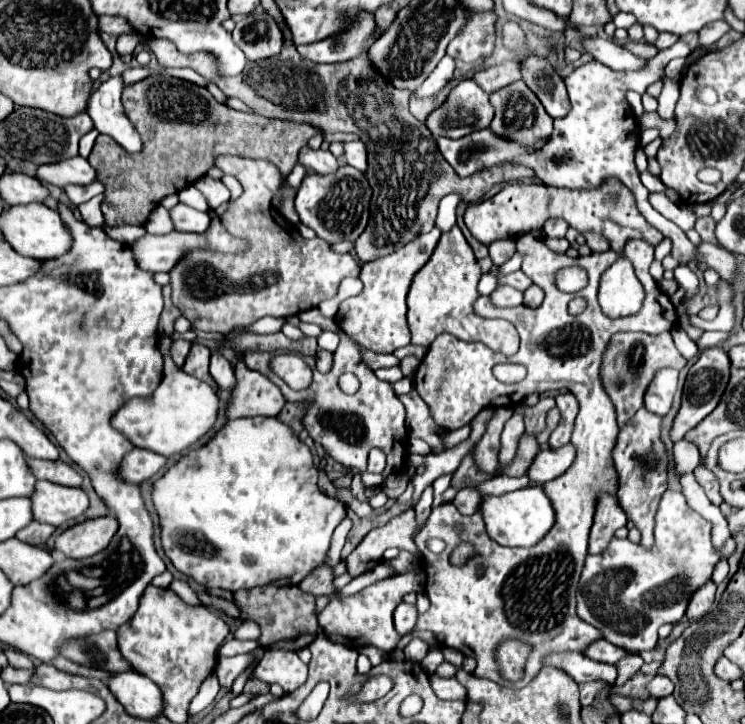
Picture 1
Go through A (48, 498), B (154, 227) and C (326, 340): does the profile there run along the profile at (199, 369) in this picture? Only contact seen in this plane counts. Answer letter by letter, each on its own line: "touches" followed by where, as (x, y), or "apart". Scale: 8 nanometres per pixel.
A: apart
B: apart
C: apart

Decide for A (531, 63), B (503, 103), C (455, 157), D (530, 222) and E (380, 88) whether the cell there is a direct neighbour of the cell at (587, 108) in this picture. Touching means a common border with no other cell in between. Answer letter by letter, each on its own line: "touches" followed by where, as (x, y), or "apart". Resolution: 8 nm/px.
A: touches (568, 99)
B: touches (552, 130)
C: touches (522, 153)
D: touches (621, 184)
E: touches (520, 165)

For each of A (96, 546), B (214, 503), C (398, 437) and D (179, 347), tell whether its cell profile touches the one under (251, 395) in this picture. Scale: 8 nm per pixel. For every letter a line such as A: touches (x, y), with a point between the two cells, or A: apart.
A: apart
B: touches (252, 416)
C: touches (276, 385)
D: apart

